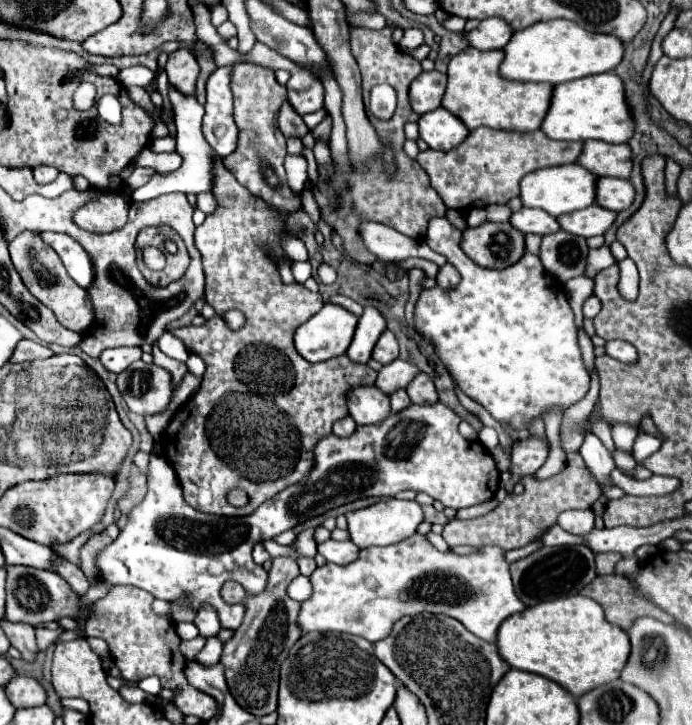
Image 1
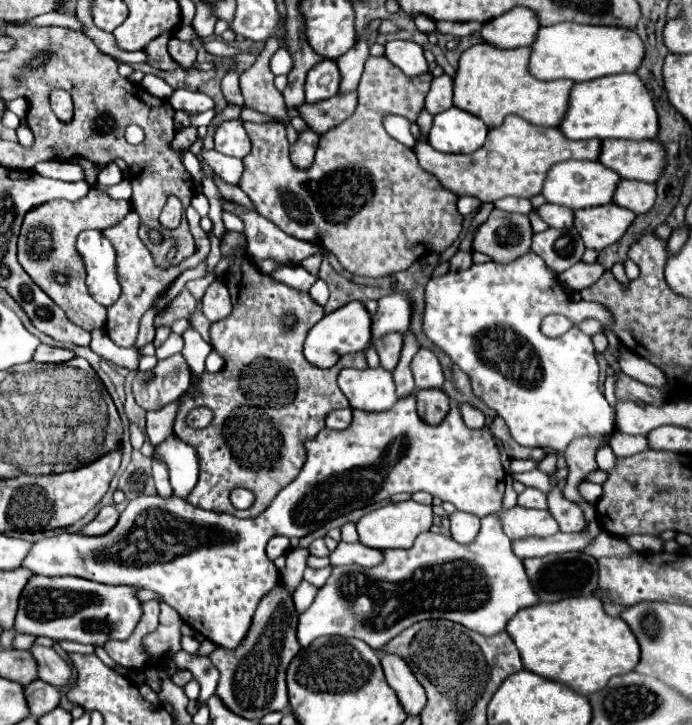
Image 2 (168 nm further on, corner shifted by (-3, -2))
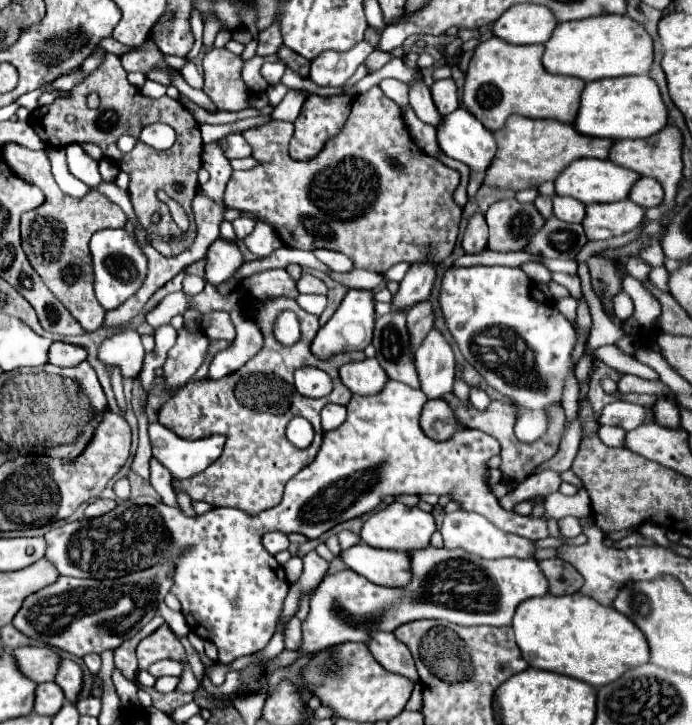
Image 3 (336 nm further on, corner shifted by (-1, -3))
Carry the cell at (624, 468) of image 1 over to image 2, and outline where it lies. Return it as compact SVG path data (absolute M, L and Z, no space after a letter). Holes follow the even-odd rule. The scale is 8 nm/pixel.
M614 431L610 437L610 445L616 457L628 457L634 453L640 453L644 449L650 449L646 435L626 435L620 431Z

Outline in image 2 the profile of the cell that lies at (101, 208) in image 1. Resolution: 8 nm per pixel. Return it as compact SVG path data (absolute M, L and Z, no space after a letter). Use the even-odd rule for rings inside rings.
M92 189L78 201L56 199L30 209L24 217L18 239L20 265L34 279L34 283L40 285L40 289L64 309L68 319L86 331L104 327L106 307L96 303L86 289L86 269L84 261L80 261L80 253L76 253L76 237L86 229L104 231L112 225L118 225L128 211L128 201L114 201L108 195Z

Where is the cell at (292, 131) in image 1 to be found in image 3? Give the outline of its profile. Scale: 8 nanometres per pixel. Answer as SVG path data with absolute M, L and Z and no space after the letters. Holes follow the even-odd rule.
M284 44L278 48L278 58L296 74L300 74L302 78L308 78L308 72L310 72L310 60L302 58L300 54L296 54L294 50L286 48Z

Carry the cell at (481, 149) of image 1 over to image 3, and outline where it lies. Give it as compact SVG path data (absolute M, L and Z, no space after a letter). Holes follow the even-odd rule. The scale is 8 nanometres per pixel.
M512 114L506 120L504 128L494 132L494 140L498 144L498 152L492 164L488 166L482 184L514 192L520 192L524 188L538 188L546 180L556 180L560 170L564 170L566 164L570 164L576 158L606 160L608 150L612 146L612 140L578 134L572 124L554 120L532 120L518 114Z

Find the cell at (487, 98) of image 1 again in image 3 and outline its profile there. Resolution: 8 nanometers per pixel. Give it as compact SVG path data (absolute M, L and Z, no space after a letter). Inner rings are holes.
M490 38L476 46L474 56L468 64L464 76L462 102L490 132L504 126L510 114L520 114L526 118L552 118L558 122L572 124L578 106L584 82L572 76L556 76L544 70L542 58L544 46L514 46L500 38Z

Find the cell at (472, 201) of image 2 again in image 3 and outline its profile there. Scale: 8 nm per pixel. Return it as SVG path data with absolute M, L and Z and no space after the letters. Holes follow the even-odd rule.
M456 108L452 114L444 116L442 122L436 126L436 138L438 138L440 150L446 156L450 156L454 160L460 160L466 166L470 166L470 179L467 186L467 195L468 199L470 199L478 192L480 182L484 178L484 170L488 168L488 164L492 162L492 158L496 154L496 142L492 138L492 132L486 130L468 110Z

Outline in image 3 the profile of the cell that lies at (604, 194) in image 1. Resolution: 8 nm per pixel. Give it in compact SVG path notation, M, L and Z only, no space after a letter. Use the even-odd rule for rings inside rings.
M640 178L632 188L630 188L630 194L628 198L638 204L640 208L648 210L648 208L654 208L662 202L664 198L664 190L662 186L654 180L654 178Z

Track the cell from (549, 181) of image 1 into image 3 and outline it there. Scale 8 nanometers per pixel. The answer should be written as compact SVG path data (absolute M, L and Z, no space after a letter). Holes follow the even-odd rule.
M578 158L562 174L554 180L556 194L558 196L570 196L576 198L582 204L594 204L594 202L618 202L628 196L628 190L640 176L632 170L620 168L616 164L610 164L608 160L594 160L594 158Z

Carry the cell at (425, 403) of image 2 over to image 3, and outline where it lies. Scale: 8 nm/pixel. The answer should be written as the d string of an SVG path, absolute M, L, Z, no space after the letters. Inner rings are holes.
M438 398L438 400L428 400L424 404L422 416L420 416L420 426L426 432L426 436L430 436L434 440L450 438L450 434L454 434L456 424L458 424L456 414L446 400Z

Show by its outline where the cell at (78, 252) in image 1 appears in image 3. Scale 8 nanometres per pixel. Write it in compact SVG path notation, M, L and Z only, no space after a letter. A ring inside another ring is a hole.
M98 230L90 238L90 254L94 266L94 292L98 302L106 308L118 308L126 298L130 298L142 278L146 276L146 256L134 246L134 240L124 230Z

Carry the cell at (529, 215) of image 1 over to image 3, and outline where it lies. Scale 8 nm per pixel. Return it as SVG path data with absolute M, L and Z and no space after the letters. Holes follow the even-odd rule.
M554 196L554 216L562 222L582 222L584 218L584 204L574 198Z

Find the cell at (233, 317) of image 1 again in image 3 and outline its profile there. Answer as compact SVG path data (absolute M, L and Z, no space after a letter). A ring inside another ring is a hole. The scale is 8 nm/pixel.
M210 312L202 318L202 332L208 338L222 338L232 342L236 332L234 332L234 324L230 320L230 316L226 312Z

